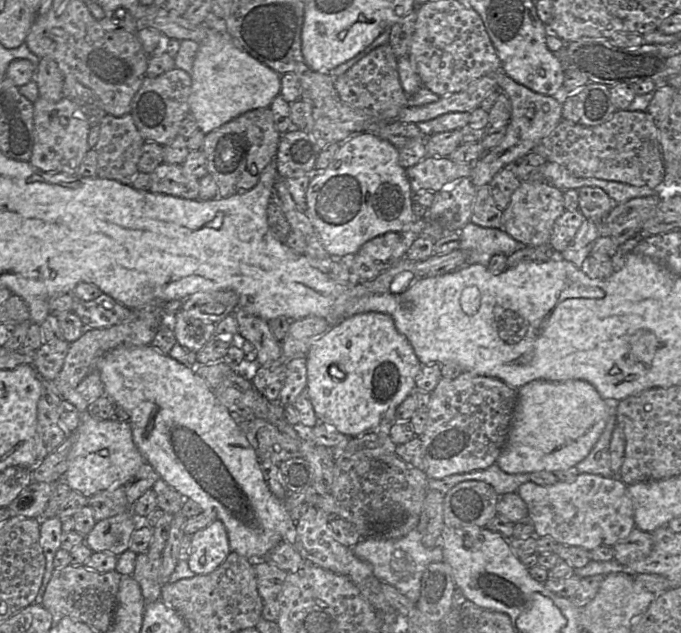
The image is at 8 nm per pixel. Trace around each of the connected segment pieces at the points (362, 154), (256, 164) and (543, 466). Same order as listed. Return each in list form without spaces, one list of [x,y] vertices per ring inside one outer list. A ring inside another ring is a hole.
[[[363,131],[357,134],[354,134],[341,142],[339,144],[339,148],[334,154],[334,157],[331,161],[331,164],[328,165],[322,171],[315,171],[310,174],[309,184],[307,186],[305,192],[305,202],[306,202],[306,209],[305,213],[310,219],[311,224],[313,225],[314,229],[317,232],[317,235],[321,241],[322,246],[324,249],[329,253],[330,256],[337,259],[349,259],[352,257],[359,248],[369,239],[384,234],[386,232],[392,231],[402,234],[403,236],[420,236],[426,237],[435,241],[439,238],[442,238],[448,232],[454,231],[447,231],[439,222],[430,220],[427,217],[419,217],[415,215],[412,211],[412,193],[409,181],[406,176],[406,170],[399,164],[399,153],[398,147],[391,144],[389,141],[380,138],[374,132],[371,131]]]
[[[269,107],[250,110],[206,134],[201,150],[207,158],[207,171],[218,186],[218,196],[227,198],[252,189],[264,168],[274,160],[280,135]]]
[[[537,379],[517,389],[517,400],[498,466],[508,474],[567,470],[587,457],[613,406],[586,380],[547,381]]]

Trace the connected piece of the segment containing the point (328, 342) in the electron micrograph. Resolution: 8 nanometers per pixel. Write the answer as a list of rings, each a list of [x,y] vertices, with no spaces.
[[[375,311],[354,314],[331,326],[325,333],[313,341],[304,358],[306,361],[307,375],[306,389],[318,421],[334,427],[336,431],[349,437],[356,437],[368,433],[367,430],[378,426],[381,421],[394,423],[395,410],[414,391],[415,378],[422,366],[407,338],[396,329],[393,318],[387,313]]]

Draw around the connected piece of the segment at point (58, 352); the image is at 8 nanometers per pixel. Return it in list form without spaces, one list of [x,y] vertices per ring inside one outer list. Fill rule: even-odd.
[[[64,339],[44,342],[36,350],[32,364],[37,374],[46,380],[54,380],[62,369],[69,345]]]

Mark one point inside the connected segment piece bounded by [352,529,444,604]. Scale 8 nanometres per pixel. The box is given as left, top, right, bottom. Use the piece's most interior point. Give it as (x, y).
(400, 562)

